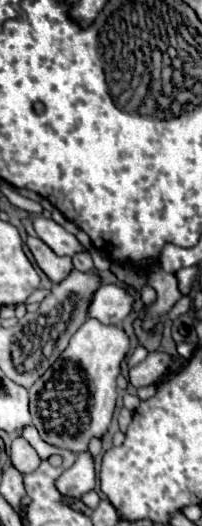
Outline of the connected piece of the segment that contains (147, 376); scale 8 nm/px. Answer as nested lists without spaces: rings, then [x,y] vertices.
[[[149,352],[143,362],[139,362],[137,366],[133,366],[129,370],[129,382],[135,388],[149,386],[149,384],[153,384],[165,372],[165,368],[171,362],[173,362],[173,358],[169,354],[165,354],[165,352]]]

